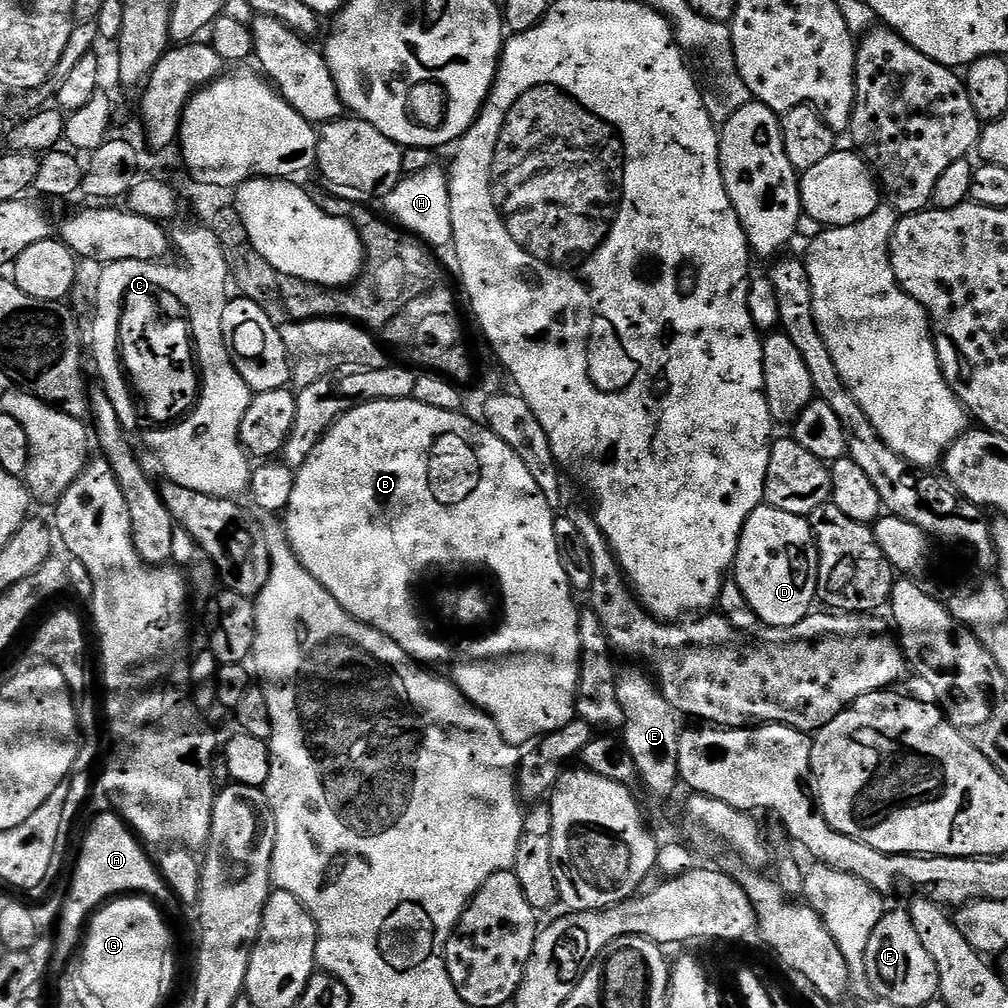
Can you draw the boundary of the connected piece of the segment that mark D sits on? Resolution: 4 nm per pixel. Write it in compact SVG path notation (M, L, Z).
M761 503L750 518L746 518L736 551L734 581L742 594L746 594L746 602L750 602L754 614L758 614L761 625L769 628L794 626L794 622L802 622L802 618L813 611L817 603L819 565L816 539L805 517L786 514L786 510Z

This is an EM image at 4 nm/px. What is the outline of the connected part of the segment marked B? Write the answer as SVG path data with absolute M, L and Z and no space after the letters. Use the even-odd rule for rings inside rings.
M379 400L378 402L366 402L354 410L350 410L329 432L320 439L318 446L312 448L310 458L301 468L295 469L296 481L294 491L290 493L290 502L283 517L286 539L291 545L302 566L310 570L314 578L329 594L358 622L378 630L389 636L406 654L413 660L420 656L448 656L453 652L456 656L516 656L516 660L508 660L508 668L500 668L500 672L476 672L484 684L476 684L476 688L468 688L464 684L461 694L470 701L475 708L481 708L483 712L496 723L502 738L506 738L508 744L517 746L527 745L529 742L539 741L552 732L562 730L571 720L577 719L576 714L576 687L580 681L580 639L578 638L578 626L580 625L581 609L576 608L572 584L564 569L564 563L560 557L558 538L554 534L556 516L546 502L546 494L538 490L538 482L534 482L530 470L526 470L526 462L498 438L479 419L471 420L464 416L463 411L451 412L450 410L434 410L434 406L422 406L417 400ZM447 564L477 564L477 566L490 566L497 578L501 579L504 592L508 596L508 624L502 624L500 628L489 631L481 640L476 640L467 646L453 647L436 636L431 636L424 629L416 608L412 605L412 583L423 574L427 568L444 568Z

